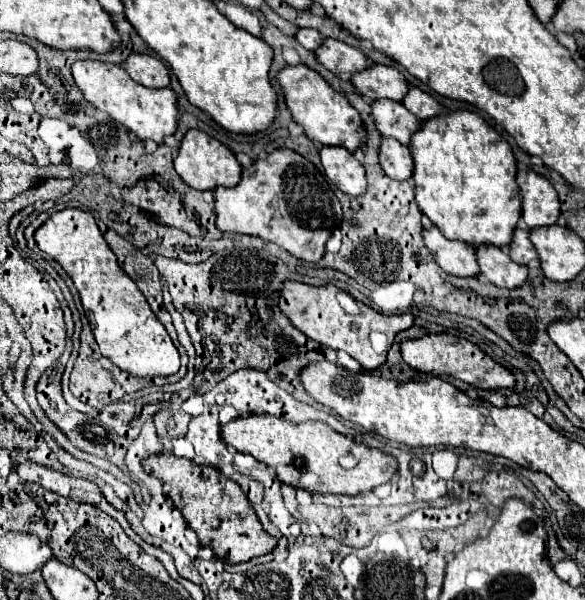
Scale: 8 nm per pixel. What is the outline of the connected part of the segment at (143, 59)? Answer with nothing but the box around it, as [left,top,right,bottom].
[125,53,169,87]

